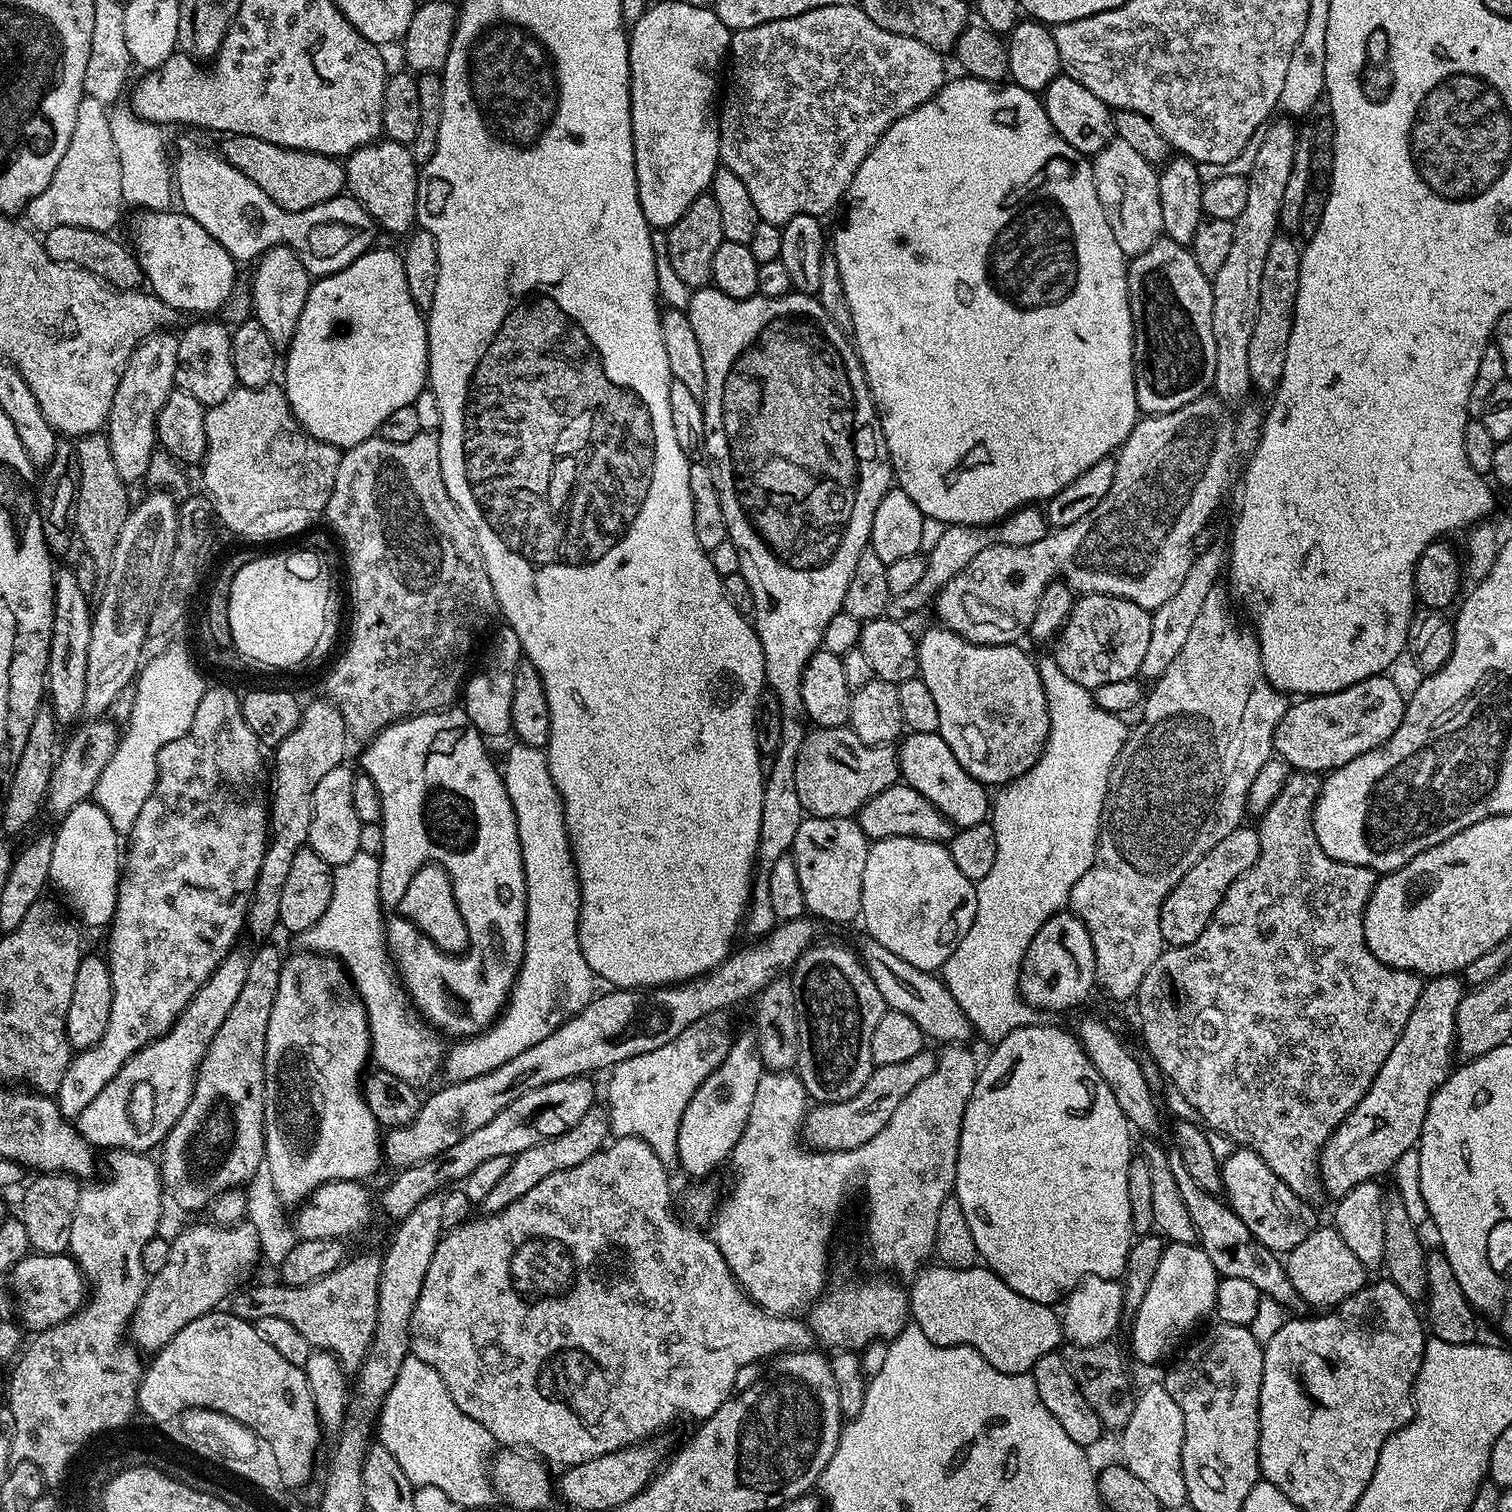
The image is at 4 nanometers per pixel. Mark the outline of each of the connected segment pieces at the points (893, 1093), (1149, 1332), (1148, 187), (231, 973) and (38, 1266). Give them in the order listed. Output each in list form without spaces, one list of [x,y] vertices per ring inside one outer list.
[[[925,1050],[914,1054],[914,1058],[906,1058],[906,1062],[894,1062],[891,1066],[873,1067],[870,1078],[854,1098],[846,1098],[833,1104],[817,1103],[809,1107],[802,1125],[802,1136],[813,1149],[821,1152],[841,1152],[862,1146],[890,1122],[894,1110],[898,1110],[898,1102],[936,1071],[937,1053]]]
[[[1169,1243],[1162,1254],[1162,1262],[1158,1262],[1154,1270],[1146,1298],[1142,1298],[1142,1306],[1138,1306],[1131,1317],[1133,1354],[1144,1364],[1156,1364],[1166,1359],[1176,1347],[1179,1349],[1180,1339],[1199,1320],[1213,1315],[1220,1279],[1210,1258],[1206,1258],[1199,1246]]]
[[[1113,138],[1102,151],[1091,157],[1091,161],[1098,202],[1102,202],[1102,210],[1106,210],[1106,222],[1110,222],[1110,230],[1114,230],[1114,239],[1118,246],[1122,246],[1125,257],[1150,250],[1152,243],[1161,239],[1164,230],[1157,169],[1146,162],[1138,150],[1119,138]]]
[[[229,950],[226,958],[218,962],[214,974],[210,974],[198,994],[194,994],[166,1035],[159,1036],[143,1050],[135,1052],[122,1070],[118,1070],[118,1074],[114,1074],[114,1078],[98,1090],[98,1098],[88,1101],[86,1110],[82,1110],[78,1118],[78,1131],[93,1149],[124,1148],[128,1152],[147,1153],[152,1150],[148,1148],[163,1145],[168,1131],[175,1126],[178,1118],[182,1118],[182,1110],[186,1110],[190,1102],[196,1072],[214,1034],[218,1034],[218,1026],[226,1022],[226,1014],[230,1014],[238,993],[246,983],[250,956],[247,951],[236,951]]]
[[[29,1254],[14,1266],[10,1273],[12,1288],[16,1291],[15,1303],[18,1305],[18,1320],[29,1333],[45,1332],[48,1328],[66,1322],[75,1312],[84,1307],[86,1299],[86,1281],[84,1273],[71,1255],[42,1256]]]

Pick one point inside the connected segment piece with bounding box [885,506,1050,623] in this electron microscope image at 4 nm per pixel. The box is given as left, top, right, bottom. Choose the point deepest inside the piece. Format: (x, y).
(960, 543)

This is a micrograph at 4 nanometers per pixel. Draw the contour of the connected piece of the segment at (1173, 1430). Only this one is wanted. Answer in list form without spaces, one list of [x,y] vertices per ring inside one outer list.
[[[1163,1383],[1148,1384],[1141,1392],[1139,1389],[1134,1414],[1130,1414],[1130,1422],[1126,1422],[1120,1438],[1120,1448],[1124,1451],[1123,1464],[1130,1474],[1135,1474],[1154,1493],[1161,1509],[1183,1509],[1188,1502],[1186,1478],[1182,1474],[1184,1419],[1182,1410],[1178,1410],[1178,1402],[1170,1398]]]

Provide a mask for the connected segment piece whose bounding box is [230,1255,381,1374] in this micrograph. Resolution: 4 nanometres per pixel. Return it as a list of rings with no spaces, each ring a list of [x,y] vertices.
[[[356,1256],[345,1259],[330,1274],[306,1286],[290,1286],[283,1282],[243,1287],[230,1300],[230,1311],[243,1320],[286,1318],[290,1326],[306,1338],[309,1349],[332,1352],[340,1357],[344,1371],[355,1374],[366,1358],[378,1322],[378,1278],[381,1257]]]

